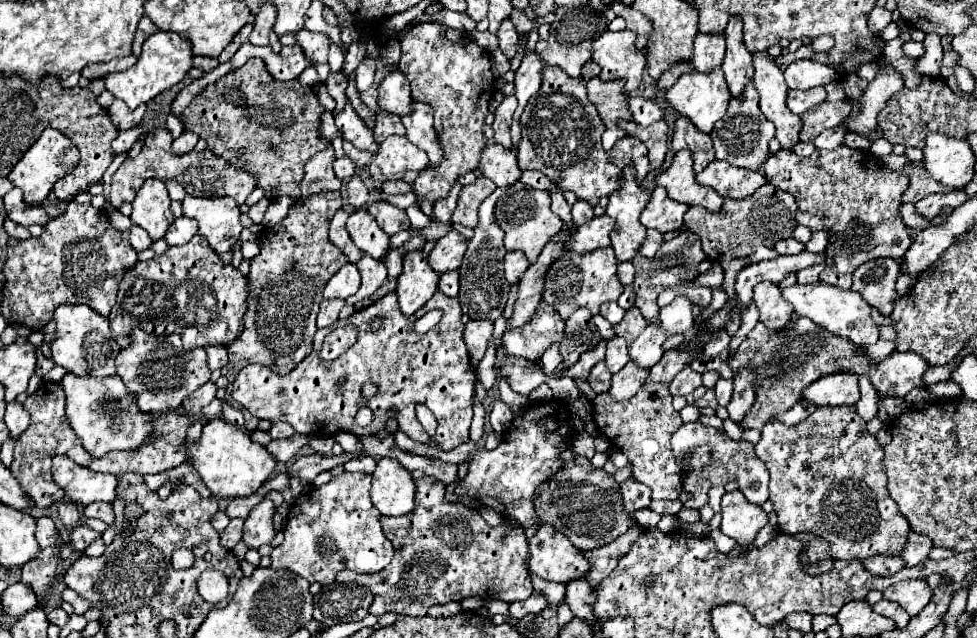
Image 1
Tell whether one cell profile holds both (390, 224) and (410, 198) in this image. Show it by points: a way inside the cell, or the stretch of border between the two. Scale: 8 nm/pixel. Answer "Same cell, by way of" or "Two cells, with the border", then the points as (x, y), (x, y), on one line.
Two cells, with the border (379, 198), (381, 200), (387, 201), (388, 203), (391, 203), (392, 205), (395, 205), (395, 207), (400, 207), (401, 209), (406, 210)

